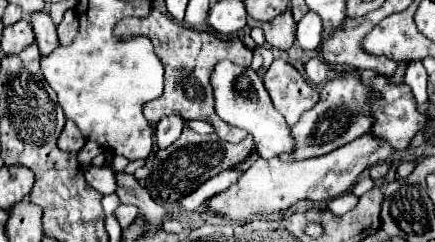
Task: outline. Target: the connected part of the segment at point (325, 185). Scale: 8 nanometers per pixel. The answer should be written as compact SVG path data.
M366 133L366 135L358 137L356 141L344 145L344 147L338 147L336 151L332 151L328 155L306 159L306 161L284 163L276 157L270 161L260 157L238 179L238 183L234 183L230 189L214 195L210 199L210 205L220 217L228 217L234 221L248 221L254 215L268 217L268 215L282 213L282 211L290 209L292 205L296 205L300 199L328 201L332 197L346 193L348 187L352 187L368 167L388 161L392 155L394 155L392 145L386 145L386 141L374 141L374 137L370 137Z

